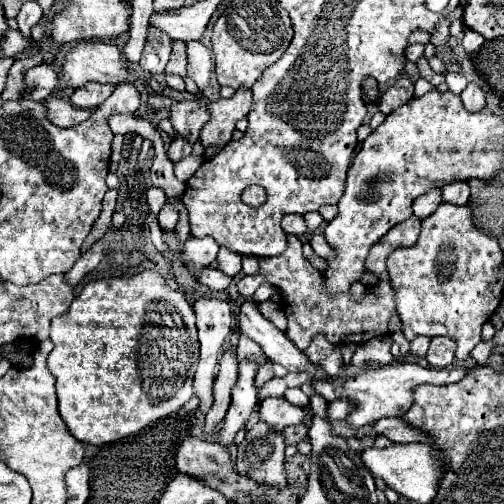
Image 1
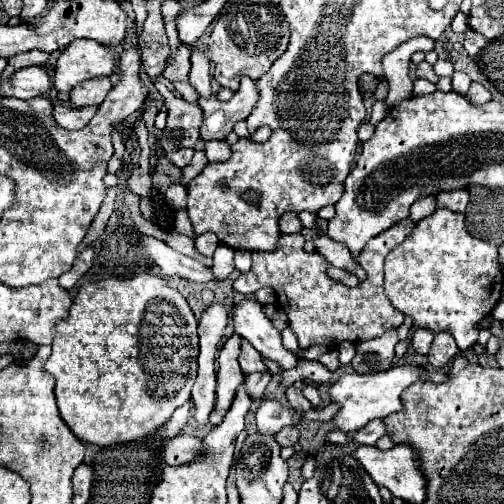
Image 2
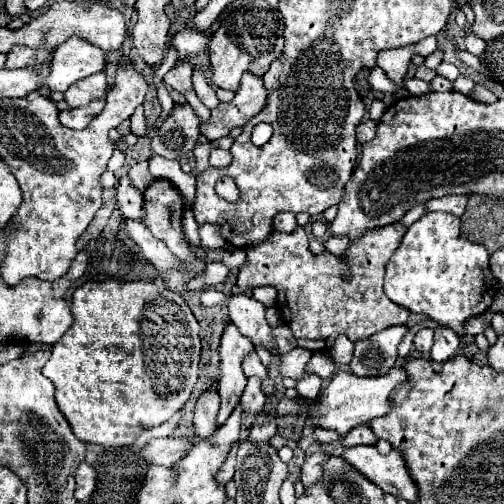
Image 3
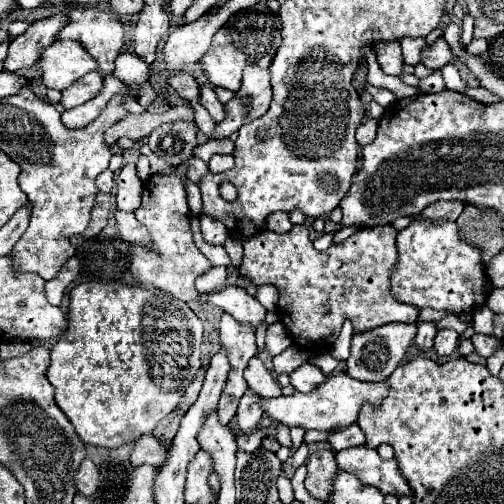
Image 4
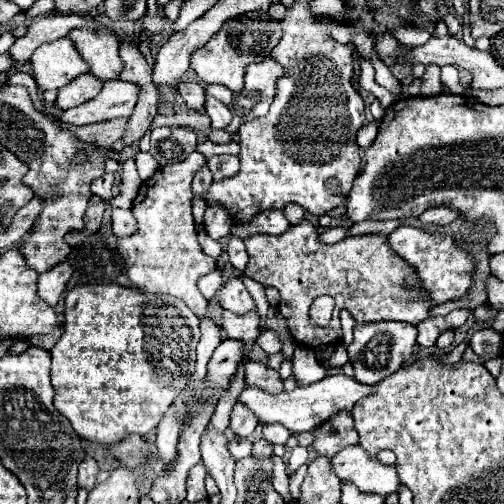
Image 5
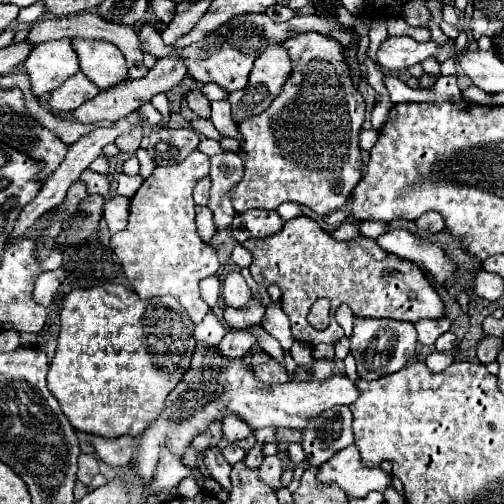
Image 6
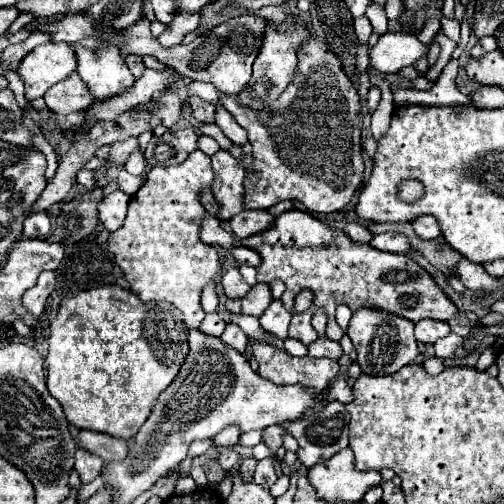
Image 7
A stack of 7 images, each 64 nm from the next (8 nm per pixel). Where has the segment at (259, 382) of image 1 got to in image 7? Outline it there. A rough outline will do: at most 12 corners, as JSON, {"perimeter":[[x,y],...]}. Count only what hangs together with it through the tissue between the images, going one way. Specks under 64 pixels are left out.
{"perimeter":[[228,428],[212,438],[214,448],[236,446],[240,430]]}

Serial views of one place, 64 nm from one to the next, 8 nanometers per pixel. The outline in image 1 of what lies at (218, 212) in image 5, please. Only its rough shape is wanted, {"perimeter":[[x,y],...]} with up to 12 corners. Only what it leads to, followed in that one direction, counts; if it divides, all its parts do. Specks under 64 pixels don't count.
{"perimeter":[[212,236],[190,238],[184,258],[196,266],[208,266],[218,244]]}

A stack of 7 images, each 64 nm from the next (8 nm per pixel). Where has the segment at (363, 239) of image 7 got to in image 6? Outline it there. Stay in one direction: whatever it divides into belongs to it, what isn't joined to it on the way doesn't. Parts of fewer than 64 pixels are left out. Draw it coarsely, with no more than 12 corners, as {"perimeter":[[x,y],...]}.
{"perimeter":[[346,222],[332,236],[336,240],[360,238],[356,222]]}

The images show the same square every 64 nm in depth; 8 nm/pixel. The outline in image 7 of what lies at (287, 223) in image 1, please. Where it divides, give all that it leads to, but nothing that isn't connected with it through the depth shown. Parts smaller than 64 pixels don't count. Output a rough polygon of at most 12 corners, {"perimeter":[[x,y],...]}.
{"perimeter":[[242,210],[232,216],[234,236],[262,232],[274,216],[266,210]]}

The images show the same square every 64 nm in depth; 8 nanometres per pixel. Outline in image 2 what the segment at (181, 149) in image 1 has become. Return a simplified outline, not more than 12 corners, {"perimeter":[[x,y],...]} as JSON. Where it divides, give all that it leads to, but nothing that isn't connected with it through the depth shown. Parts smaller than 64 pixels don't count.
{"perimeter":[[194,148],[174,152],[168,156],[176,166],[184,168],[194,156]]}

